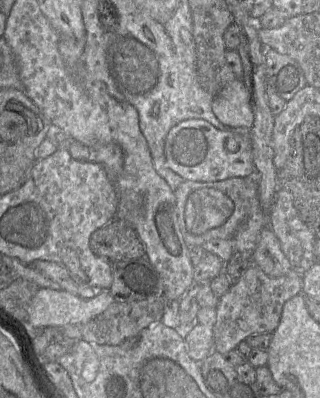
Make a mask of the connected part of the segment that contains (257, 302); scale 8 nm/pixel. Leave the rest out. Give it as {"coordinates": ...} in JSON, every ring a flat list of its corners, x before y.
{"coordinates":[[252,264,245,274,219,297,216,322,213,326,214,351,226,354,253,335,273,333,280,322,285,302,302,292,302,278,303,274,295,269,280,277,271,277]]}

